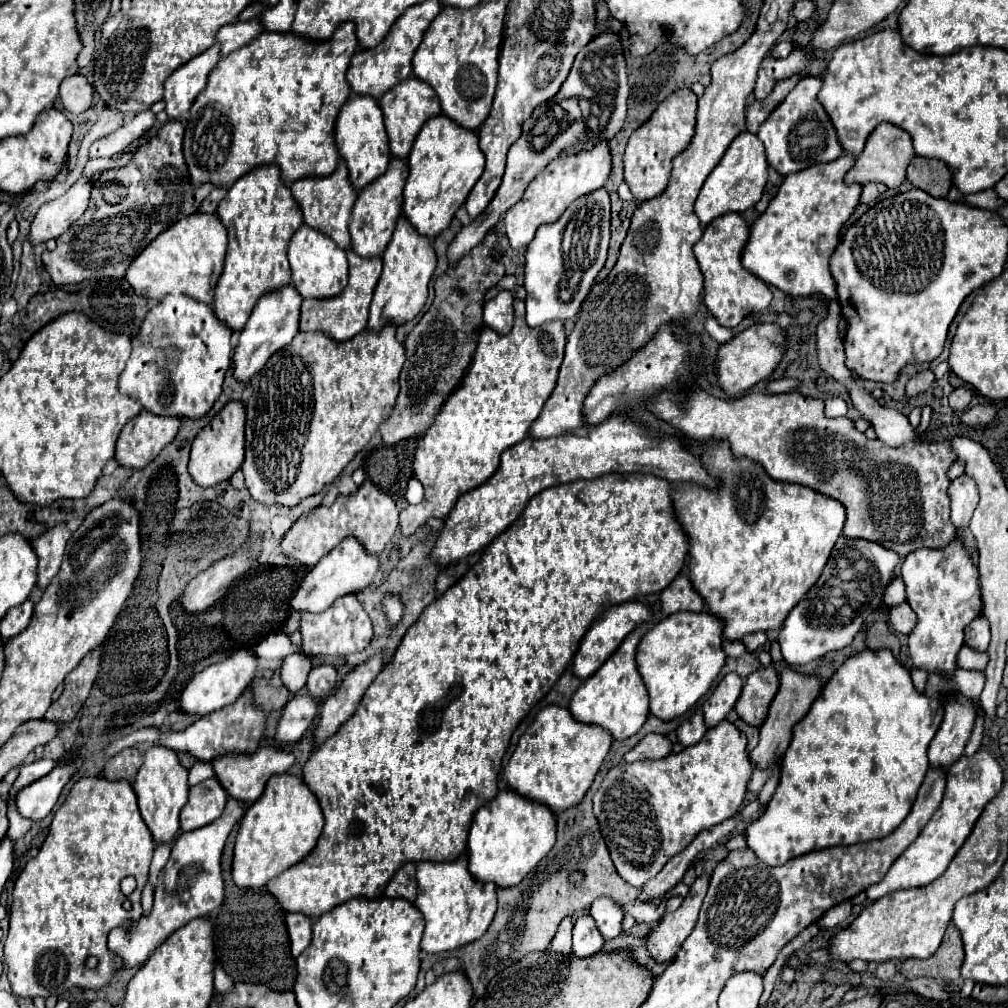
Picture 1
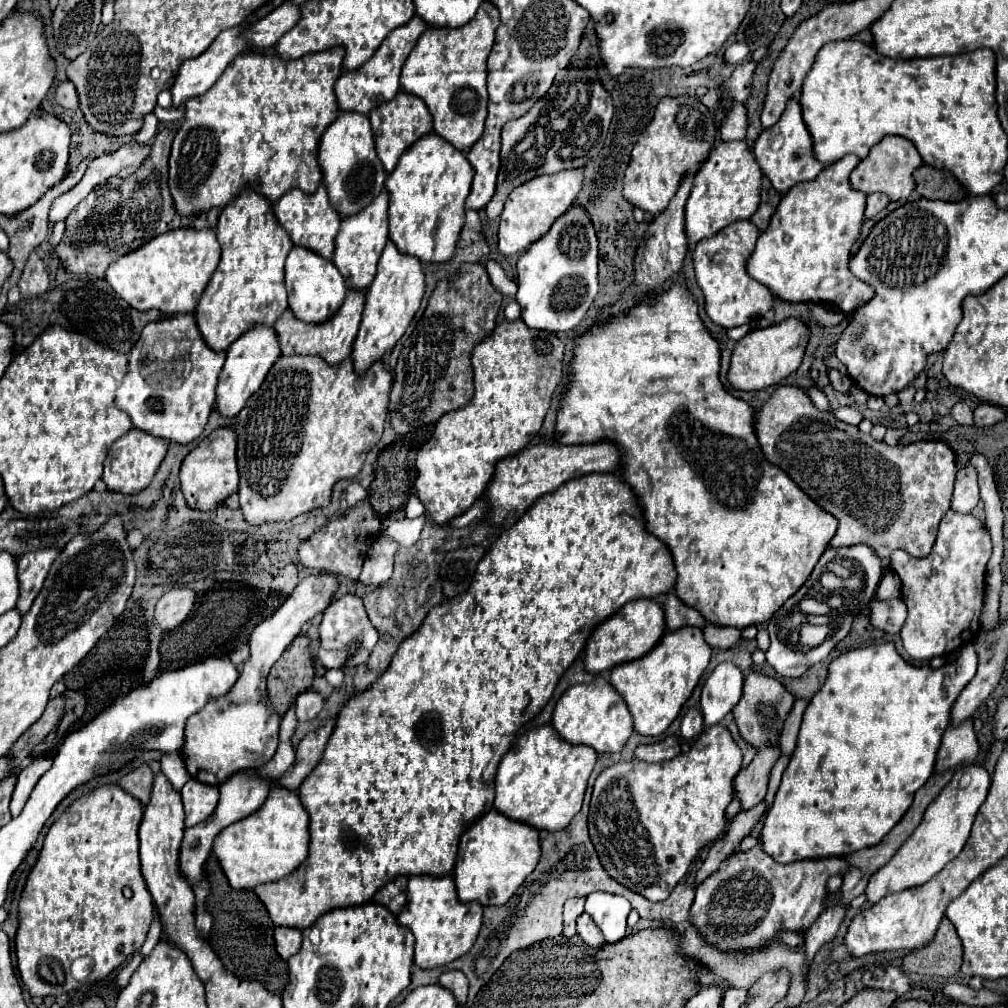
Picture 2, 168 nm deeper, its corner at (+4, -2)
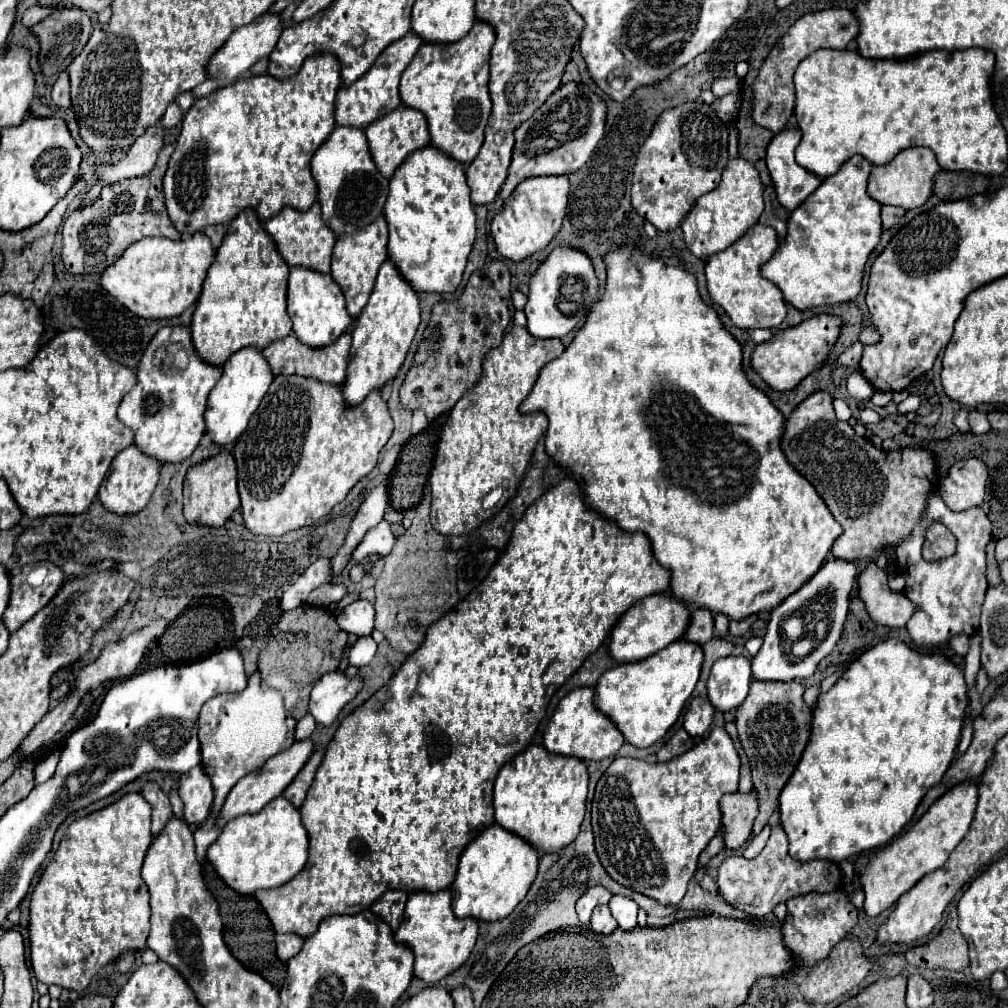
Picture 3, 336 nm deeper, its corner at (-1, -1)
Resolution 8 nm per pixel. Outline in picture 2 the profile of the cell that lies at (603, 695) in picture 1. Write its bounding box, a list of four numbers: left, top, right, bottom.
[551,677,633,753]

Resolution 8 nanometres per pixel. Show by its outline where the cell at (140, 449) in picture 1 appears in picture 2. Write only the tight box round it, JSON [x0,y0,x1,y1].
[103,431,169,495]

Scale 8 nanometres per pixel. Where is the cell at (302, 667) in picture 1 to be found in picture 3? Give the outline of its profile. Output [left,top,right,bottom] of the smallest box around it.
[296,714,316,740]

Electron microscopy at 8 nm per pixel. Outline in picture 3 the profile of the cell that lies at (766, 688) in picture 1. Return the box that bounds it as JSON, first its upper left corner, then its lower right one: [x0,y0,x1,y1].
[736,680,810,836]

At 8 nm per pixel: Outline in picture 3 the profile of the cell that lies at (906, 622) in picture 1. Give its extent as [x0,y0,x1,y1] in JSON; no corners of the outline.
[858,562,914,628]

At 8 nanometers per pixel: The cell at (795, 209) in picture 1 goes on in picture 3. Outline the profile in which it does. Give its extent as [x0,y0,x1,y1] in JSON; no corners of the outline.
[760,156,882,310]

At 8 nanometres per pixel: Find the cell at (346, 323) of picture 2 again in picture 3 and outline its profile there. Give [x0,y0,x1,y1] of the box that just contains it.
[264,328,352,384]

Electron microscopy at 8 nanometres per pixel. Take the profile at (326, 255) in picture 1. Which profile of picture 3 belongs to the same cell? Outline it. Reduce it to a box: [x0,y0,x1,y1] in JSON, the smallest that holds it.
[288,268,352,346]

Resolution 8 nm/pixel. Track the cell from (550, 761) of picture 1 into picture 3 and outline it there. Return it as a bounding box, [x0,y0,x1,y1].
[494,744,588,852]

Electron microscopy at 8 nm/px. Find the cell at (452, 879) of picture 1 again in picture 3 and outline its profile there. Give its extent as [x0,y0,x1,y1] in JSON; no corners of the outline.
[396,890,478,982]

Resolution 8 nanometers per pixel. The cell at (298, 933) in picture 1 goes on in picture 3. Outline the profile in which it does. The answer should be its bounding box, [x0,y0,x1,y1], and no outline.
[276,934,304,962]

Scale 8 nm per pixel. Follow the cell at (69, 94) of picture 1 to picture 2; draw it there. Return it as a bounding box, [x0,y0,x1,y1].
[55,81,79,109]

